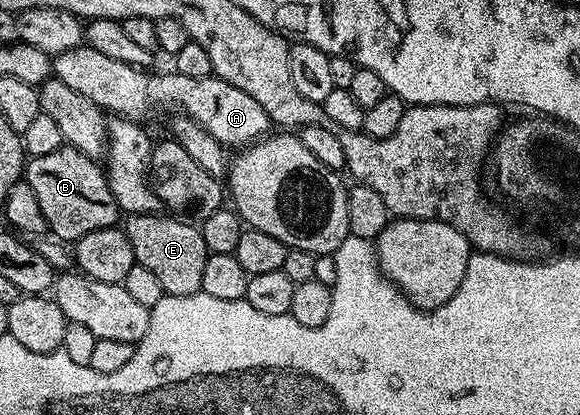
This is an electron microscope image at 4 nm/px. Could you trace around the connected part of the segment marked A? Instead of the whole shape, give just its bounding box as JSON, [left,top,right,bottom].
[54,45,273,149]

